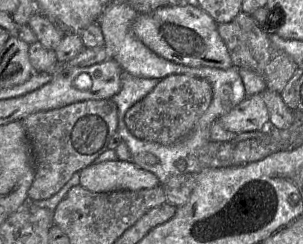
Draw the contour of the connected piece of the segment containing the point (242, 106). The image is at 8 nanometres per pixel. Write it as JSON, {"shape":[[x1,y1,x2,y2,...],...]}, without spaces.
{"shape":[[261,94,246,97,216,121,219,121,226,130,234,133,265,131,271,128,269,111]]}

